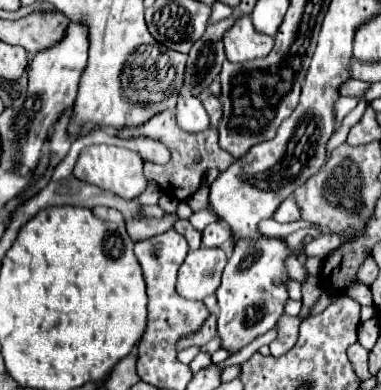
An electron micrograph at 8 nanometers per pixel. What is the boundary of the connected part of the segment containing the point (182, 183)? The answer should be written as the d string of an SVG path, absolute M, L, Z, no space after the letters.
M172 111L158 113L148 123L144 123L140 129L120 131L120 137L138 137L138 135L156 137L156 139L160 139L170 149L170 153L172 153L170 163L166 163L166 165L146 163L144 165L144 175L150 181L158 183L160 189L164 189L166 195L170 195L170 197L174 197L178 201L184 201L192 193L198 191L198 187L200 187L200 183L204 179L204 173L208 169L216 167L218 171L226 171L230 167L230 163L232 163L232 157L224 149L220 149L220 145L218 145L218 133L216 133L216 129L208 129L208 131L202 131L202 133L186 133L186 131L182 131L178 127Z

